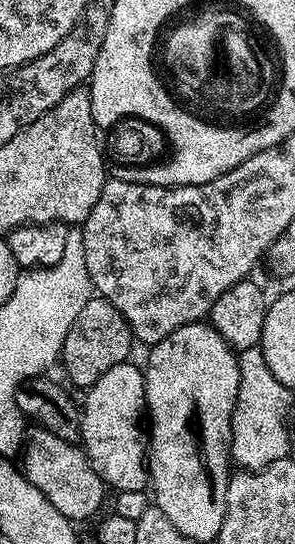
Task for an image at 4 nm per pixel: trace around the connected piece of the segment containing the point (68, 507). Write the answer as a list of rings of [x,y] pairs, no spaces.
[[[34,425],[26,433],[19,466],[25,478],[31,480],[31,484],[35,484],[35,488],[39,488],[39,492],[43,492],[70,522],[80,524],[102,513],[107,487],[80,445],[59,440],[59,436],[51,436],[42,426]]]

